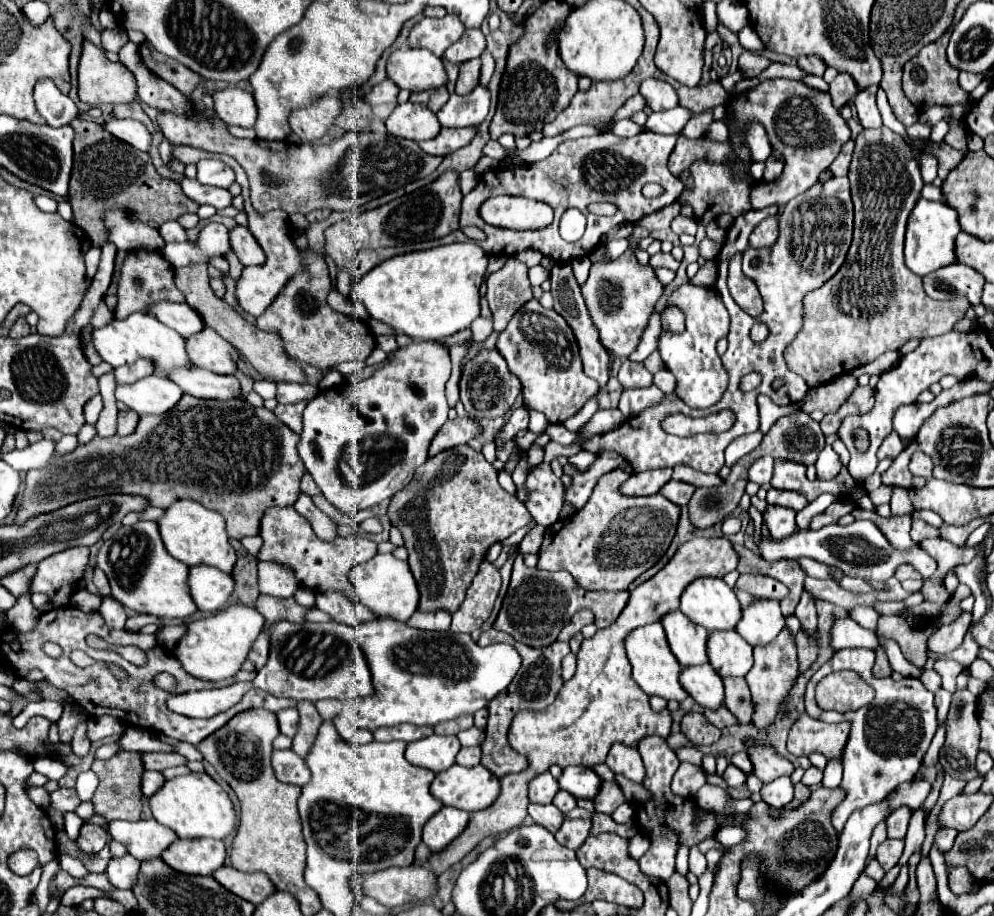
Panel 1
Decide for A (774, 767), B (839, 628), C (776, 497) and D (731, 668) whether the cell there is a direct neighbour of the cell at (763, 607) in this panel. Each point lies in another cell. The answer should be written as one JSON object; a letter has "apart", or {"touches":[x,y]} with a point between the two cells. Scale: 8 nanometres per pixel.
{"A":"apart","B":"apart","C":"apart","D":{"touches":[743,638]}}

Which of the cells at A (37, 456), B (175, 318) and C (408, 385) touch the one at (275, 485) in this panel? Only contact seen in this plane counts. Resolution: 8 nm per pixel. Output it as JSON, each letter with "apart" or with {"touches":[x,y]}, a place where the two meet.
{"A":{"touches":[40,468]},"B":"apart","C":{"touches":[298,454]}}

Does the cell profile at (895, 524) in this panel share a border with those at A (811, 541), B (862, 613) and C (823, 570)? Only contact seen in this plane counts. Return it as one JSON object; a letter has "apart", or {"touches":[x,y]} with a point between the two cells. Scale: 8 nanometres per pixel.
{"A":{"touches":[884,535]},"B":"apart","C":"apart"}

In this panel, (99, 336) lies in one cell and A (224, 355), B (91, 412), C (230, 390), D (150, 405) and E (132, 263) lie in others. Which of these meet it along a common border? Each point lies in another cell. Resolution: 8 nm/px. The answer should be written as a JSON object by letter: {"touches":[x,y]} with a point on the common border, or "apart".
{"A":{"touches":[187,352]},"B":"apart","C":{"touches":[179,367]},"D":{"touches":[160,375]},"E":{"touches":[133,313]}}

